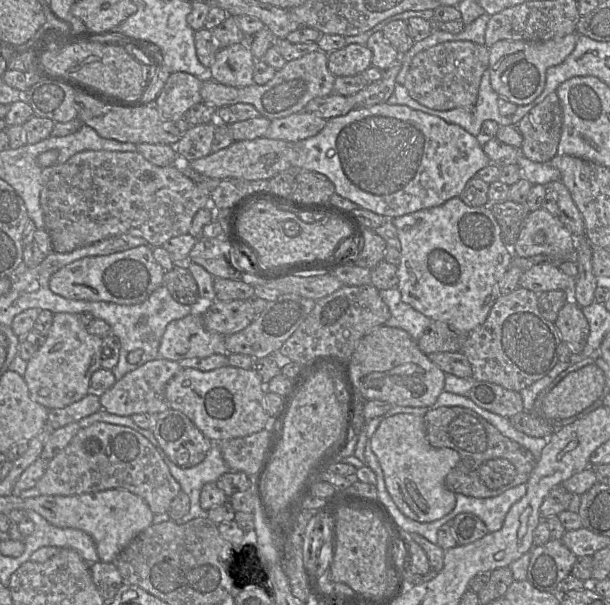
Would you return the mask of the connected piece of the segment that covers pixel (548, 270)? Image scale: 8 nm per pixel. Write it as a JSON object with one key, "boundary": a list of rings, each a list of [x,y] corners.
{"boundary":[[[540,263],[523,272],[519,286],[535,294],[552,290],[561,290],[571,294],[575,280],[563,273],[556,264]]]}

